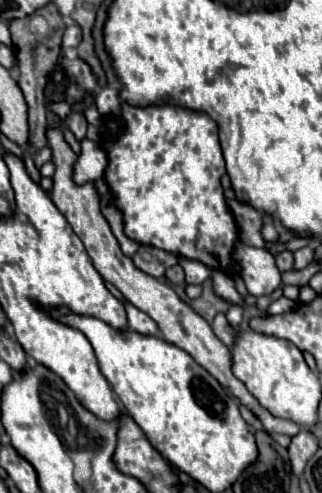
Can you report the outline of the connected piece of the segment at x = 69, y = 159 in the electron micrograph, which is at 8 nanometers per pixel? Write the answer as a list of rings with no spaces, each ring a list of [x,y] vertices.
[[[47,129],[47,139],[49,139],[49,145],[53,149],[53,163],[55,163],[55,175],[53,175],[53,189],[51,189],[51,199],[55,203],[55,207],[63,213],[63,217],[67,219],[67,223],[73,227],[75,235],[83,241],[95,269],[101,273],[101,277],[105,281],[109,281],[111,285],[115,285],[123,297],[133,303],[137,309],[145,311],[157,325],[159,325],[159,331],[161,331],[161,339],[183,349],[185,353],[189,353],[201,367],[205,367],[225,389],[229,389],[235,397],[239,397],[239,401],[249,409],[253,411],[259,421],[263,423],[263,427],[271,433],[283,433],[283,435],[295,435],[301,427],[295,425],[293,421],[285,421],[285,419],[279,419],[279,417],[273,417],[267,409],[263,409],[257,399],[247,391],[247,387],[243,385],[243,381],[239,381],[233,371],[231,371],[231,365],[233,365],[233,359],[231,359],[231,349],[225,347],[213,333],[211,325],[201,317],[197,315],[185,301],[179,299],[179,295],[165,283],[165,281],[159,281],[147,273],[143,273],[141,269],[137,269],[133,265],[133,259],[127,257],[121,247],[119,247],[119,241],[115,239],[107,219],[103,217],[101,209],[99,209],[99,195],[97,195],[97,189],[93,185],[93,181],[89,183],[83,183],[83,185],[77,185],[73,181],[73,165],[77,161],[77,155],[71,151],[71,147],[65,143],[63,135],[59,129]]]

